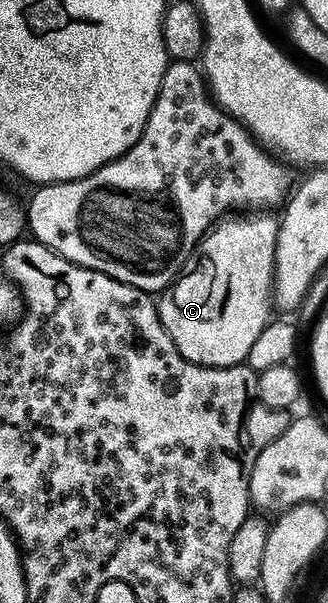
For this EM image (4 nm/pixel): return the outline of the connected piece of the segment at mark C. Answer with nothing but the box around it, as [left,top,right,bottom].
[157,215,279,369]

